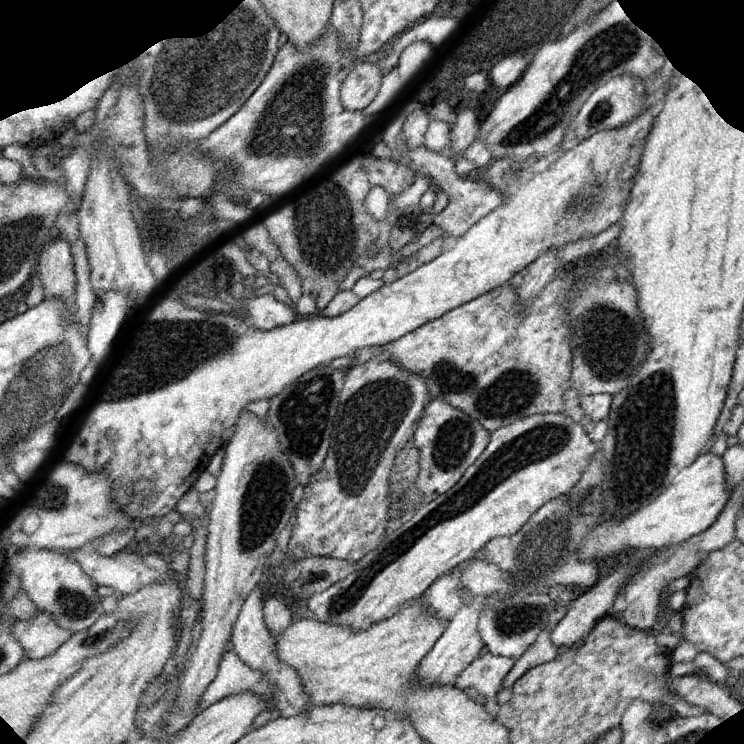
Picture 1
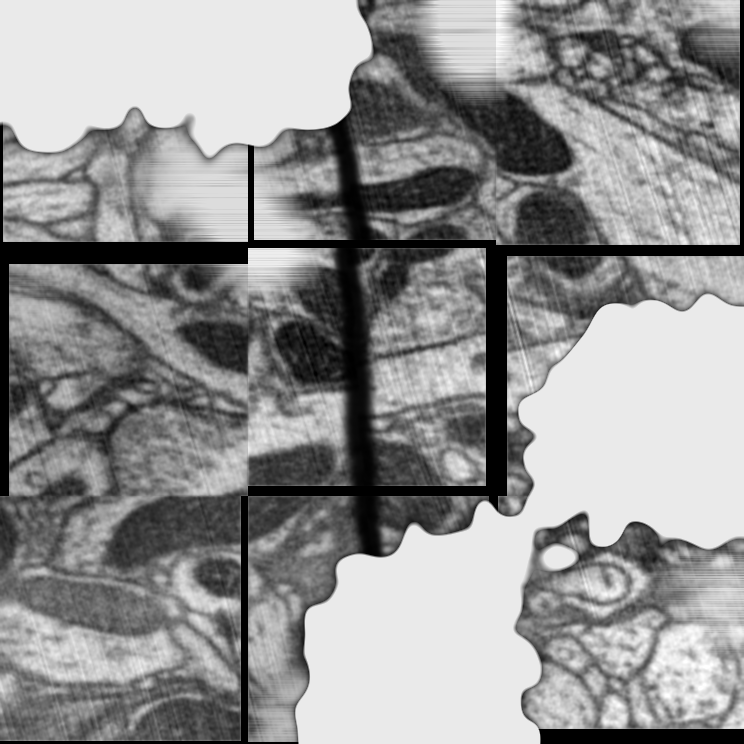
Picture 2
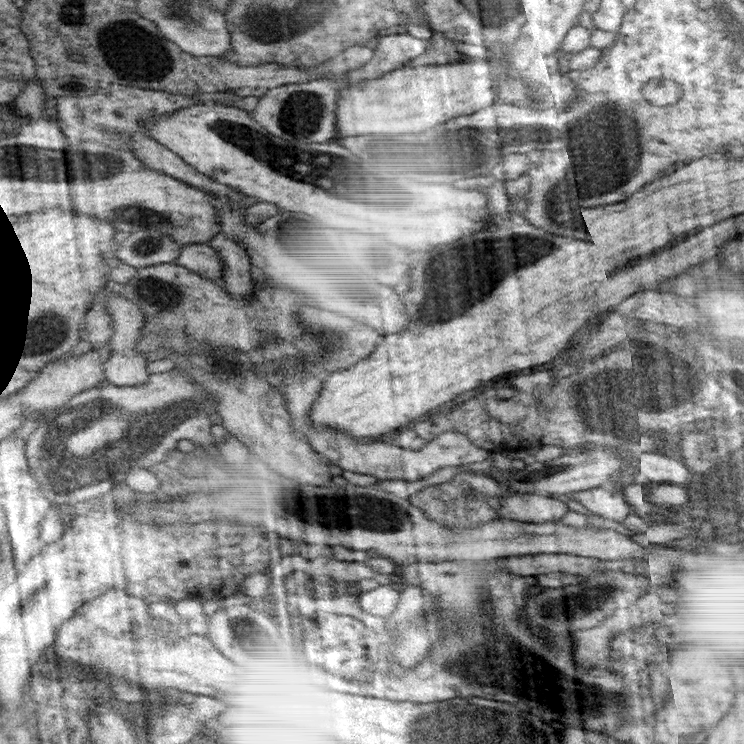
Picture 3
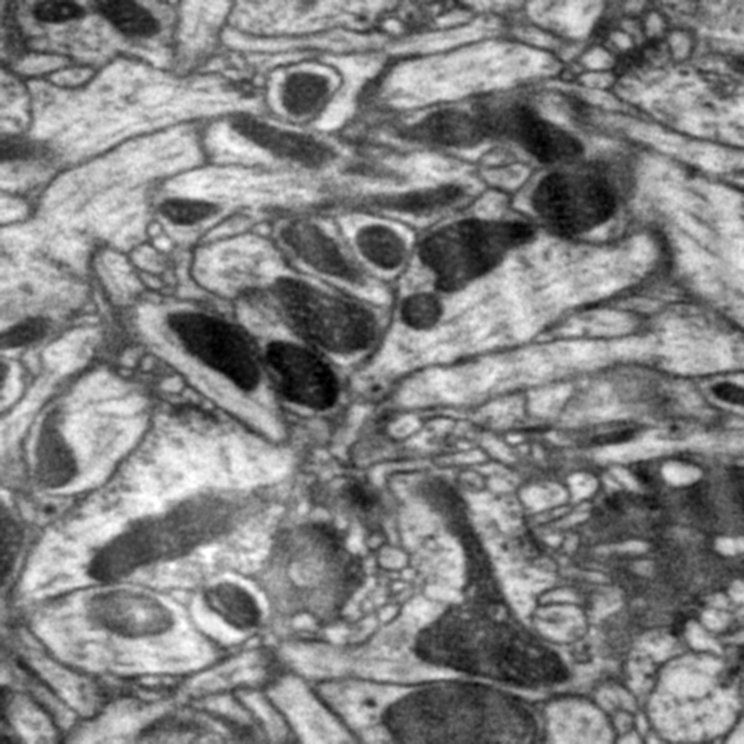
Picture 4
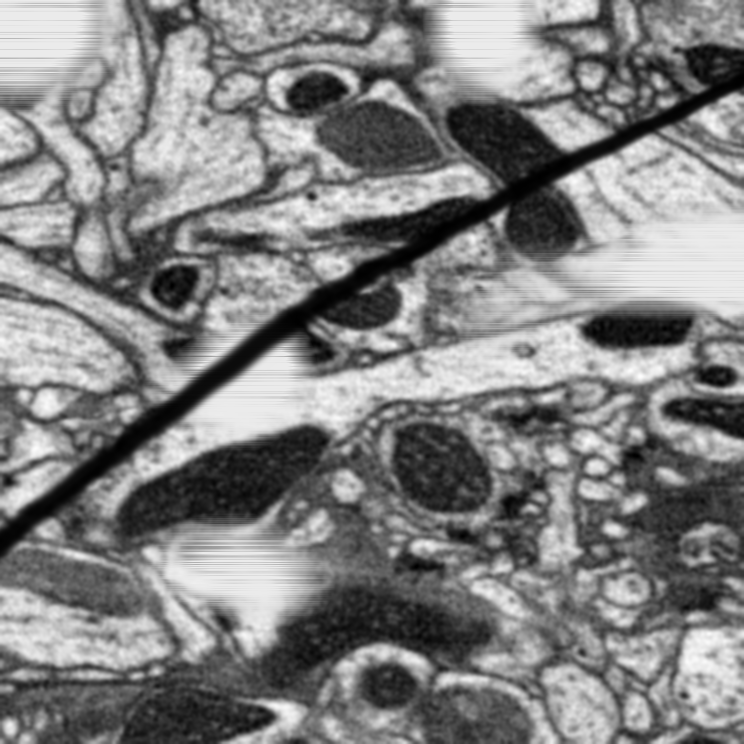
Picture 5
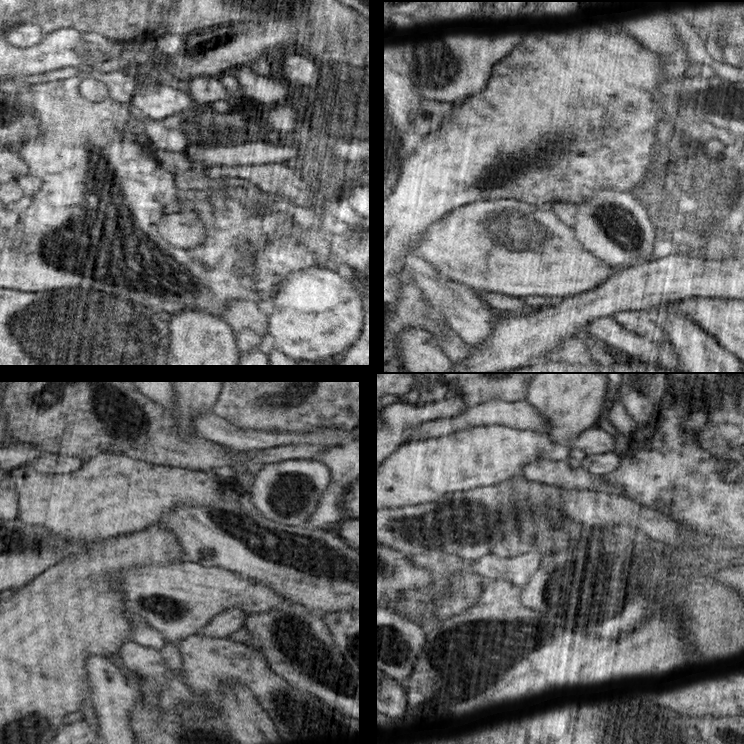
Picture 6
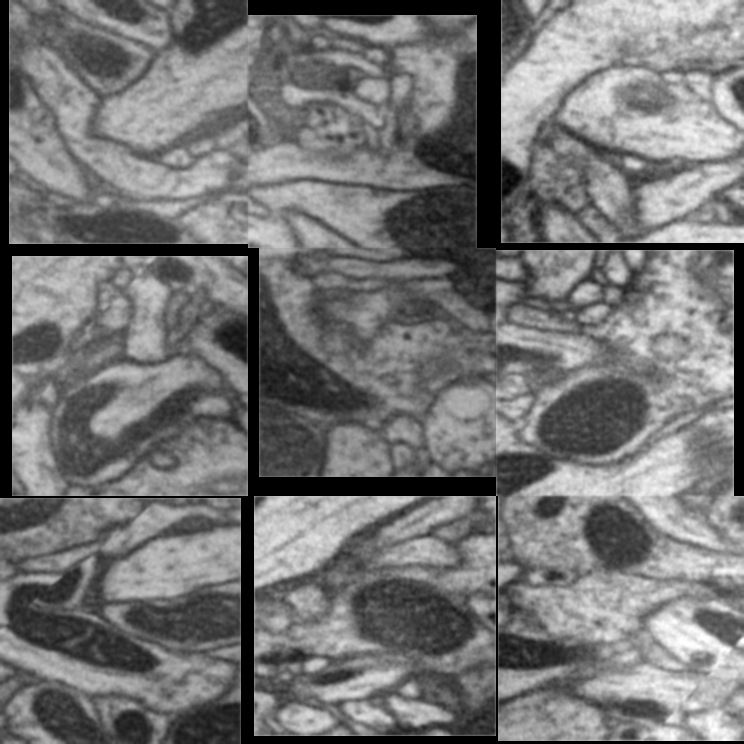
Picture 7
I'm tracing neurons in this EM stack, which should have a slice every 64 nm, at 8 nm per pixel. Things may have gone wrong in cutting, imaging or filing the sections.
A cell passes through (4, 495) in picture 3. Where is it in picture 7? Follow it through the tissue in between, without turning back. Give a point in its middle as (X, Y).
(28, 440)

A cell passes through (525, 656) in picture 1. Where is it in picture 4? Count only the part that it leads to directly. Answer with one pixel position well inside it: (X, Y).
(359, 70)

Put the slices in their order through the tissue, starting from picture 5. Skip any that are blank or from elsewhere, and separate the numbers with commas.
5, 2, 1, 4, 6, 7, 3

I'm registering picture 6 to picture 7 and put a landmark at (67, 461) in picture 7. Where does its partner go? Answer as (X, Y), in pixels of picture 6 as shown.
(422, 69)

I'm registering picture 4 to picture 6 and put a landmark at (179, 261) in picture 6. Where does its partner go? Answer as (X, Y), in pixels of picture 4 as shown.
(557, 653)

